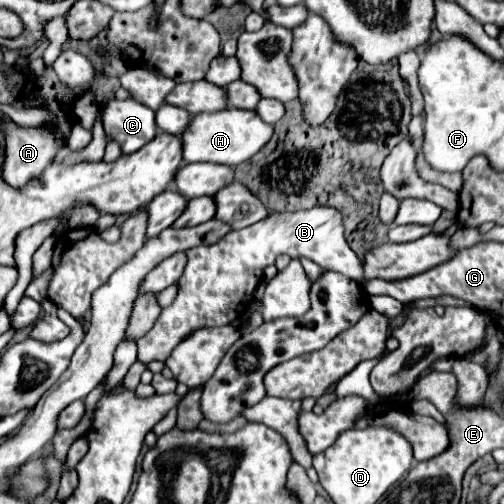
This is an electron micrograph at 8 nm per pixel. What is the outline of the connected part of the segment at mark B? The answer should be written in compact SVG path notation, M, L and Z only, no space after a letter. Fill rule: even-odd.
M316 206L300 212L268 212L268 216L242 230L232 230L216 244L188 250L188 264L180 278L176 300L162 310L156 324L142 336L138 344L138 360L166 360L172 350L192 332L212 326L226 326L236 320L242 308L254 300L254 292L262 282L266 266L274 264L280 254L292 258L306 256L326 270L340 272L350 280L360 280L362 260L352 252L344 238L342 214L332 206Z

